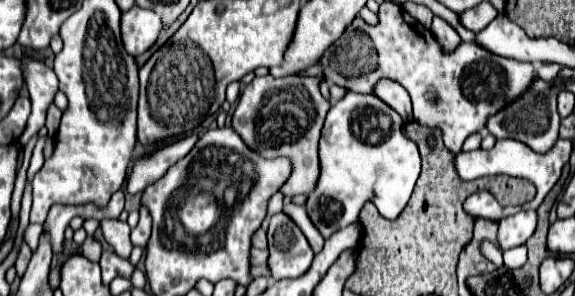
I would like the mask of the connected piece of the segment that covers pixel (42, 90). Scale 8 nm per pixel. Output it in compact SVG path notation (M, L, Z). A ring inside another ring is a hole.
M23 57L23 61L25 61L25 73L27 73L27 89L31 95L31 115L23 135L19 137L19 143L27 145L27 141L33 135L37 135L41 127L45 127L47 109L49 105L53 105L53 99L59 91L59 81L55 77L55 71L49 69L45 63L27 59L27 57Z

